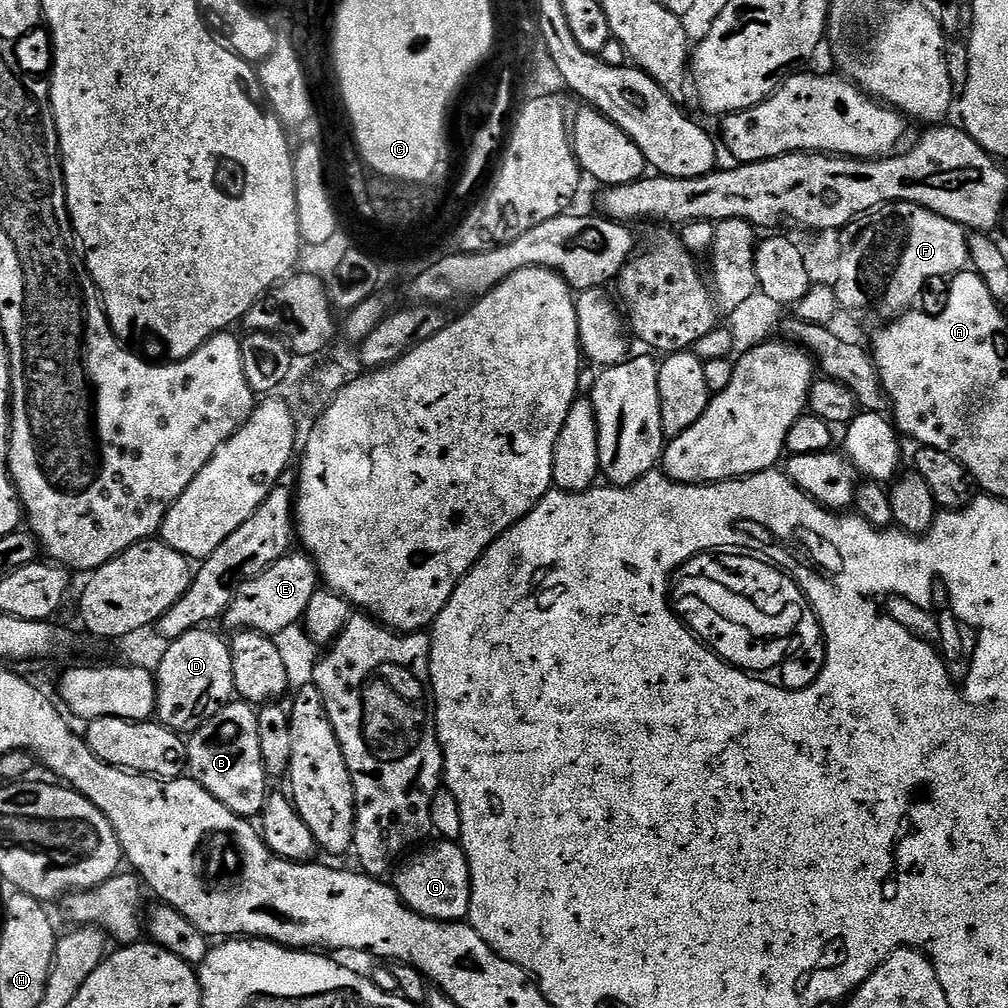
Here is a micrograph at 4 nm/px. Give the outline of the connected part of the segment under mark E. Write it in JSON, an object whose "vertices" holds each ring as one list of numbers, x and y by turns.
{"vertices":[[293,551,236,589,230,606,224,611,222,624,231,630,261,632,274,637,291,624,299,625,303,621,304,611,317,589,316,563,303,551]]}

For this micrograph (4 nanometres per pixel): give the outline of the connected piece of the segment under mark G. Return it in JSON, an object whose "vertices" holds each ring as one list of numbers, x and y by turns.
{"vertices":[[435,843,429,848,421,847,419,851,412,854,417,854,417,856,409,855,395,869,396,893,400,895,405,906,412,908,420,916,445,922,463,921,468,915,470,894,472,893,472,883,468,877,468,859,464,856,464,849,460,847,459,843]]}

